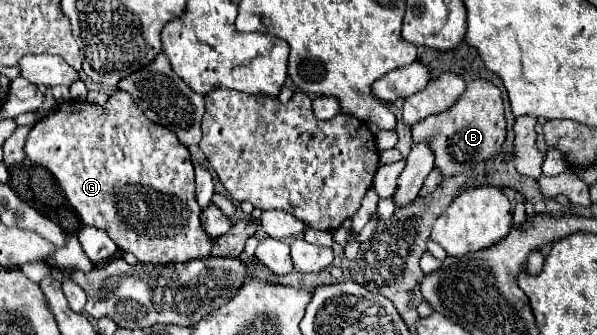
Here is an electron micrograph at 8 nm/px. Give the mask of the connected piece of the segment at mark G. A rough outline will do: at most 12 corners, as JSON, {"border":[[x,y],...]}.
{"border":[[129,93],[23,151],[141,263],[211,255],[189,149]]}

